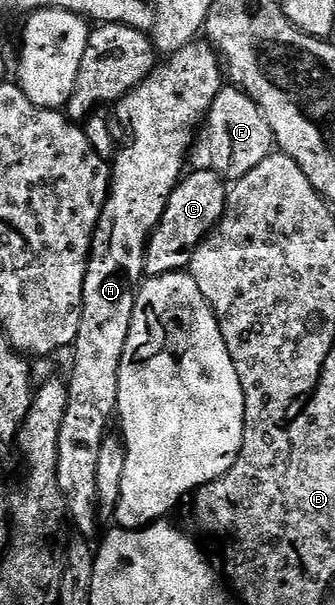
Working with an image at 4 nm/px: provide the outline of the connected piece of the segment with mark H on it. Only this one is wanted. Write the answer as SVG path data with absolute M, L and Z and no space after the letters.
M198 38L190 41L189 44L178 49L177 52L168 53L167 58L156 65L153 71L145 80L139 81L135 87L120 100L116 101L117 120L125 127L125 132L129 137L125 140L125 145L116 149L115 155L111 160L111 175L109 177L109 197L105 200L105 205L101 211L101 217L97 223L97 229L93 235L93 249L89 251L89 265L87 266L87 274L83 282L83 302L81 303L81 321L79 322L79 334L77 342L72 349L73 352L73 369L67 375L67 383L69 393L67 394L67 410L63 414L63 422L59 426L59 470L57 477L59 478L59 490L63 490L65 498L65 507L67 509L68 519L78 528L80 535L85 538L93 538L97 532L97 520L99 521L99 509L97 507L97 495L99 494L98 483L95 482L95 473L97 472L99 463L99 446L103 446L103 438L107 434L105 428L109 424L109 419L114 419L117 411L117 395L119 394L119 366L123 362L123 350L127 346L127 334L131 330L131 318L135 310L135 302L137 301L137 289L142 283L145 276L145 251L149 245L149 236L157 228L157 224L167 210L167 202L171 198L171 194L177 188L183 179L185 168L185 155L189 152L189 147L193 144L193 135L197 132L197 127L202 127L203 121L208 117L211 102L215 102L215 98L221 92L223 87L223 60L216 48L209 43L208 39Z

